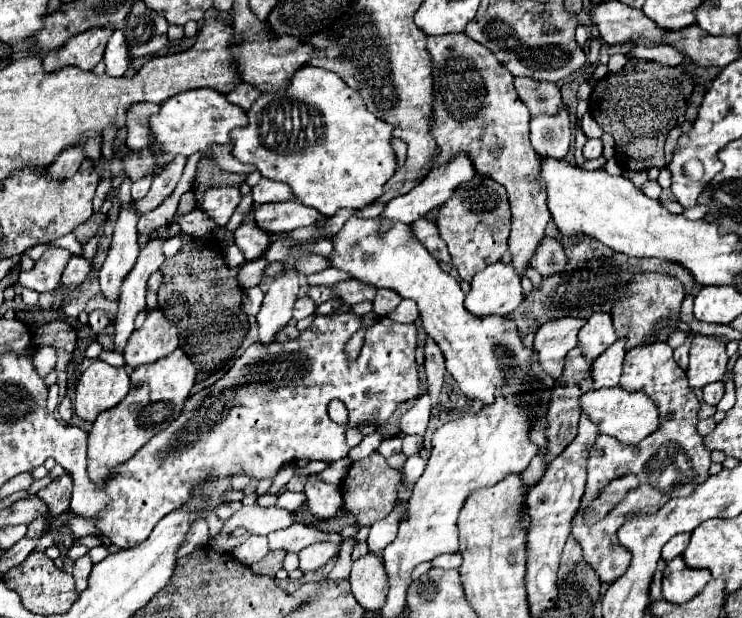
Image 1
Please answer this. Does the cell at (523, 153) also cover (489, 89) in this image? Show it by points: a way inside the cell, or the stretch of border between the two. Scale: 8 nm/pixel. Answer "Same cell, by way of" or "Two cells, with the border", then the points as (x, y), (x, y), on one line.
Same cell, by way of (502, 119)

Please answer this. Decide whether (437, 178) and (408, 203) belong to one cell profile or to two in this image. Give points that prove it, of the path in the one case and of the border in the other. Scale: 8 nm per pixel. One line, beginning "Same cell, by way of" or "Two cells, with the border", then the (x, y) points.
Same cell, by way of (421, 191)

